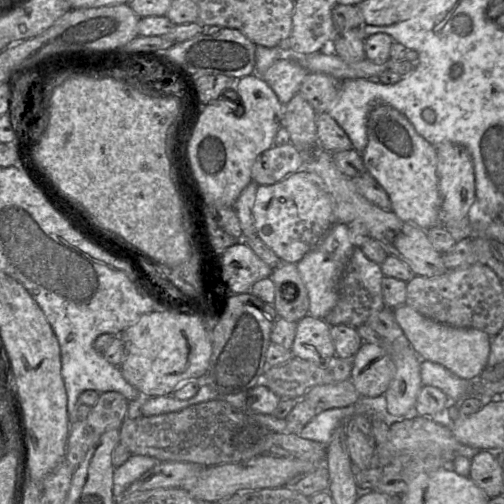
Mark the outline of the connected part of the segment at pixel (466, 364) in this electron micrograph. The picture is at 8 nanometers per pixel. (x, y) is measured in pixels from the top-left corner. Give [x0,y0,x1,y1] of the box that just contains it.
[393,304,491,379]

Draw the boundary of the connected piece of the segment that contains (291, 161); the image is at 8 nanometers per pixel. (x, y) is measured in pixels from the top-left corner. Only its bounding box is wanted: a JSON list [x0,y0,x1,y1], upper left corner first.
[252,144,303,185]

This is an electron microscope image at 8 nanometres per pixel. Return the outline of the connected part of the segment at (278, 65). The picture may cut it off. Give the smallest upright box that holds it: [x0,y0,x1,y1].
[261,58,310,105]

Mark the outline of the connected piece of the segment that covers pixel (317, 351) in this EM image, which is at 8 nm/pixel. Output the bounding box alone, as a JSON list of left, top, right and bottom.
[291,315,335,363]

